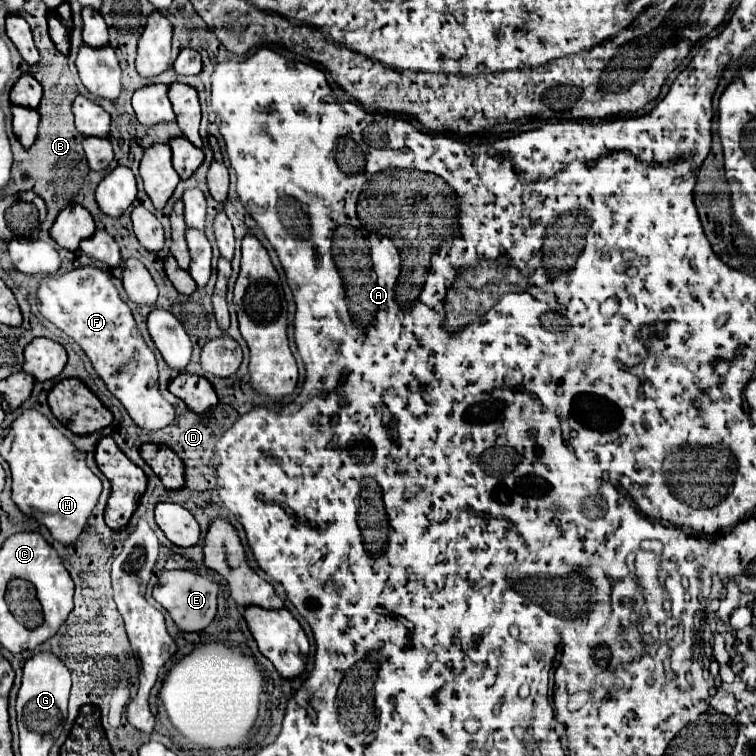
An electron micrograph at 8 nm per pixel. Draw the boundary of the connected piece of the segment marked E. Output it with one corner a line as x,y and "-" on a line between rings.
165,570
153,588
153,598
171,614
173,622
185,632
205,630
217,612
217,592
219,586
191,570

